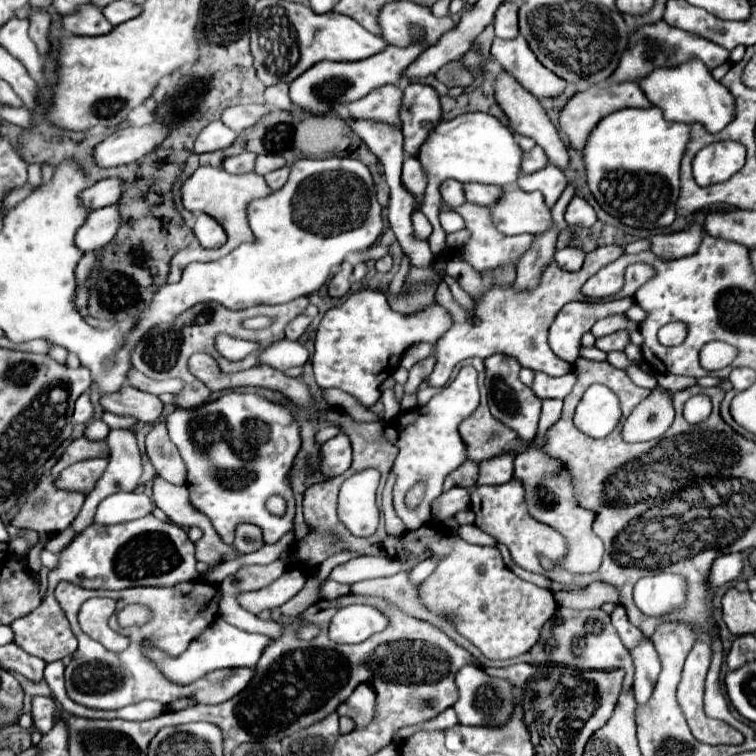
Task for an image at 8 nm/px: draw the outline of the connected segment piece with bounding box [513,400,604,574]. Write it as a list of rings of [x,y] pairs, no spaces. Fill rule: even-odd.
[[[543,400],[543,410],[541,410],[539,432],[537,432],[535,444],[529,450],[525,450],[523,454],[517,454],[513,476],[523,480],[523,484],[525,484],[525,490],[527,490],[525,498],[527,498],[529,514],[533,518],[537,518],[539,522],[549,524],[551,528],[555,528],[557,532],[561,532],[567,538],[568,553],[563,562],[565,570],[575,572],[575,574],[581,574],[581,572],[589,574],[599,568],[604,555],[603,542],[591,532],[595,512],[579,506],[569,470],[563,466],[563,462],[559,458],[553,458],[553,456],[541,452],[541,444],[545,442],[547,430],[561,418],[561,408],[563,408],[563,400]]]

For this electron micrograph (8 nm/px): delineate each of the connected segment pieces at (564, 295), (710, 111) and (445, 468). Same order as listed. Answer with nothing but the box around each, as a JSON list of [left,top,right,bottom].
[[429,244,623,388],[639,58,735,134],[383,366,479,530]]

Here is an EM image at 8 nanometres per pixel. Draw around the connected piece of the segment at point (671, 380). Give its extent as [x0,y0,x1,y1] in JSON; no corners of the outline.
[657,374,695,392]

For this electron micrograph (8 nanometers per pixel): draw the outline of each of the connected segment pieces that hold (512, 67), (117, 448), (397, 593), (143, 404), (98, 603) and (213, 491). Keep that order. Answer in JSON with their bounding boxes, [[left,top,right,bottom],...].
[[491,36,567,98],[71,430,141,532],[351,572,477,650],[99,386,163,422],[79,598,129,652],[167,392,301,544]]

